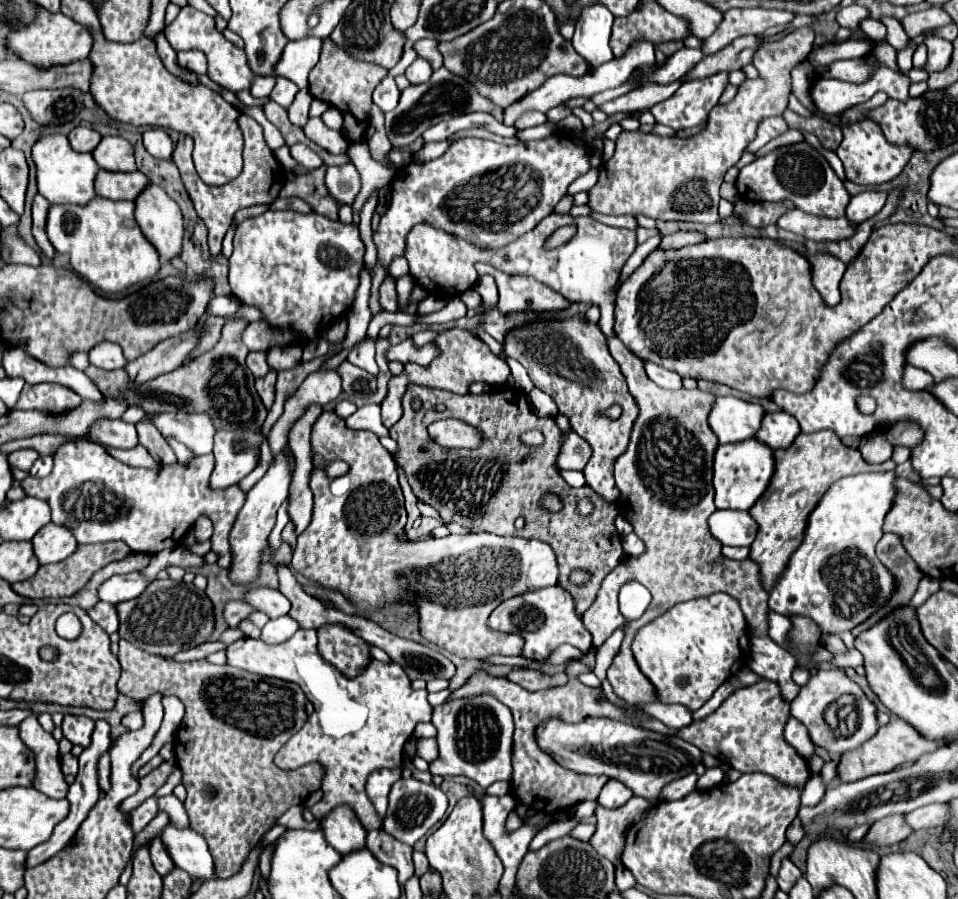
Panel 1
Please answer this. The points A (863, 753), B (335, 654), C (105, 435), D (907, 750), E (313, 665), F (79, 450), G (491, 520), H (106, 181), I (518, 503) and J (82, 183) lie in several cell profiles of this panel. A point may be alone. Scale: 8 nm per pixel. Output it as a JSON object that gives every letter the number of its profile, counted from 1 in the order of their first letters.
{"A":1,"B":2,"C":3,"D":1,"E":4,"F":5,"G":6,"H":7,"I":6,"J":8}

